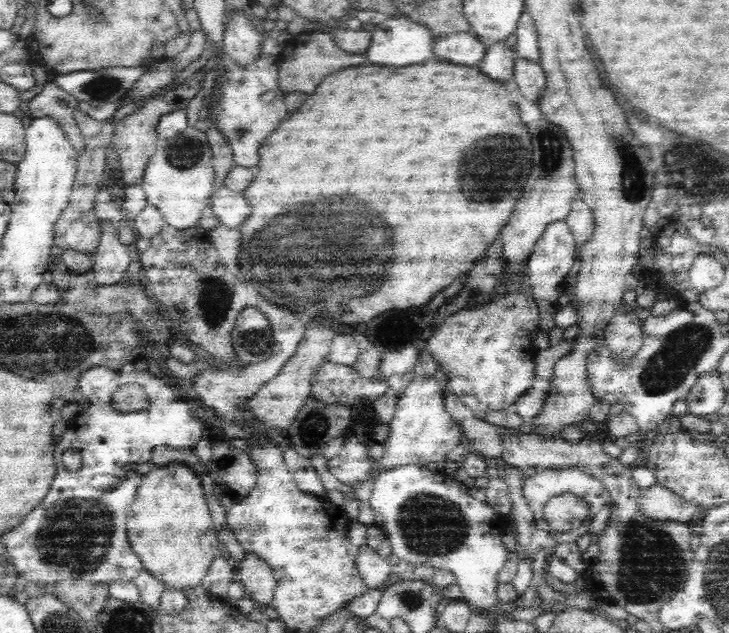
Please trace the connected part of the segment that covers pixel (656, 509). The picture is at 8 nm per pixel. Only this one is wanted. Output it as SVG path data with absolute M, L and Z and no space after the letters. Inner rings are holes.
M656 482L640 490L638 509L650 518L688 524L702 508Z

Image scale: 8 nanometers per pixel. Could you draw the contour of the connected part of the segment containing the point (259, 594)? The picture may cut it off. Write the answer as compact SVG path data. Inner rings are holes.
M246 552L236 570L236 579L244 586L244 596L261 609L272 603L276 577L269 564L253 552Z

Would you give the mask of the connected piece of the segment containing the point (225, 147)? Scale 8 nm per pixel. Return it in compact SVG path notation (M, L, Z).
M210 126L205 134L212 150L212 167L214 168L215 176L218 178L218 182L220 182L220 187L224 187L226 176L236 165L234 152L232 151L230 142L215 126Z

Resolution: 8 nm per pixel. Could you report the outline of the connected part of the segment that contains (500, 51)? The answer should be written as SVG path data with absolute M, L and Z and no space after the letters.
M505 41L495 42L487 47L484 58L478 67L487 77L499 83L508 83L513 80L515 49Z

